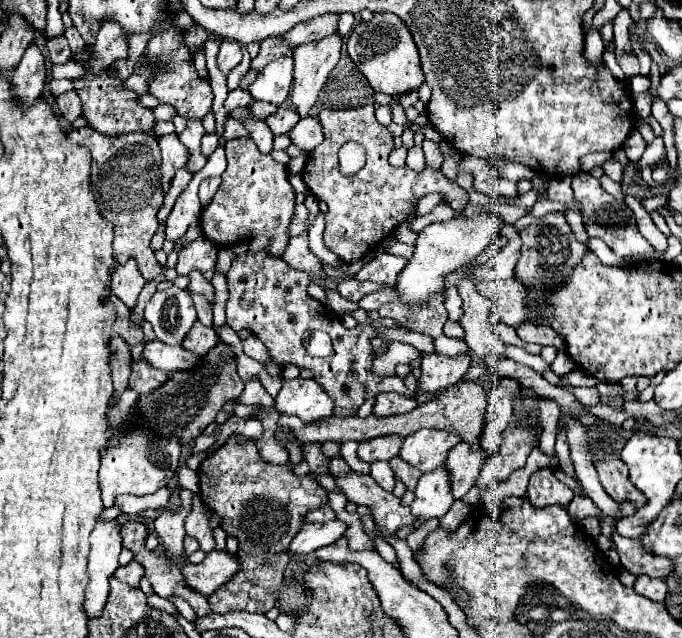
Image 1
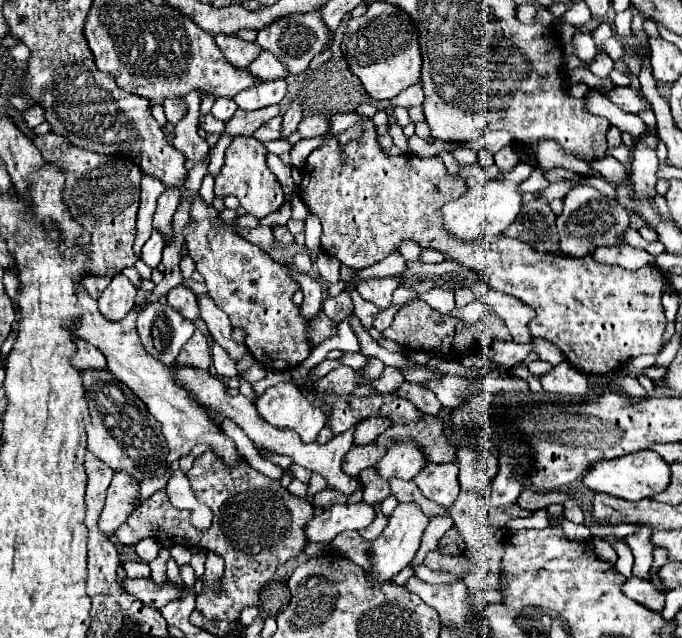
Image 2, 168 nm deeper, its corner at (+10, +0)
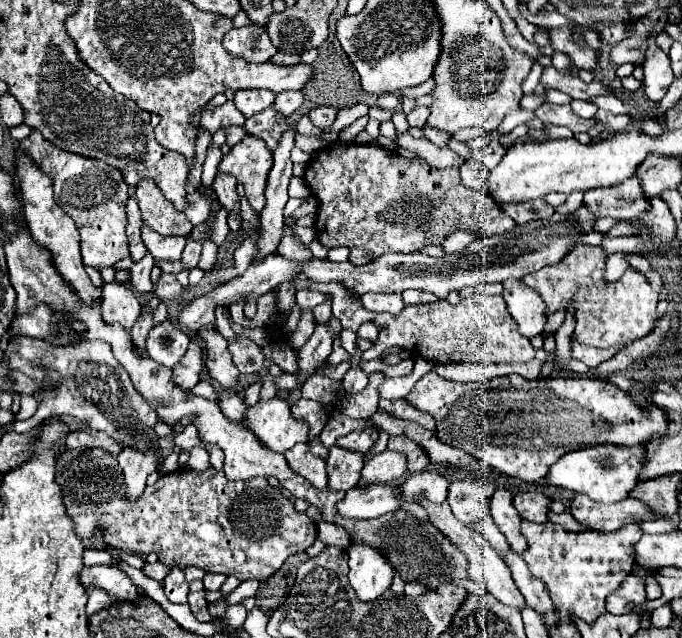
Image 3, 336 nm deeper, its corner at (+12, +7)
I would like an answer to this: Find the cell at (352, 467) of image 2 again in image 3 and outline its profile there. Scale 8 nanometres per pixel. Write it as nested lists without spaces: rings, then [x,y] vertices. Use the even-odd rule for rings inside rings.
[[[338,445],[330,447],[330,455],[326,461],[328,469],[328,485],[334,491],[354,489],[360,481],[360,469],[364,467],[362,453],[348,453]]]

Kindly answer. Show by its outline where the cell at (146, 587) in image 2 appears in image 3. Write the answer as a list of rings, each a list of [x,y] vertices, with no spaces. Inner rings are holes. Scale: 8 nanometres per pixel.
[[[94,565],[94,567],[84,567],[80,581],[84,587],[96,585],[98,589],[104,589],[106,593],[114,595],[116,599],[120,597],[122,601],[140,601],[144,595],[140,587],[118,567],[110,565]]]

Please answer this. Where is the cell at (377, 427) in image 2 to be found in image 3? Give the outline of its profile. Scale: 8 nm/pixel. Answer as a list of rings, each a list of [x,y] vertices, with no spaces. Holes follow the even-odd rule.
[[[366,427],[362,431],[352,431],[344,437],[340,437],[336,441],[336,445],[350,449],[350,451],[360,451],[360,453],[368,453],[368,449],[376,443],[378,439],[378,429],[376,427]]]

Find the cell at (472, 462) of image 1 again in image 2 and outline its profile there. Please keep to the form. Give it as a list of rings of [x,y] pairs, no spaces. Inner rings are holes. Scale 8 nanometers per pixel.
[[[456,462],[426,464],[422,468],[422,472],[418,472],[418,476],[414,476],[414,482],[428,500],[434,500],[444,508],[450,508],[460,494]]]

